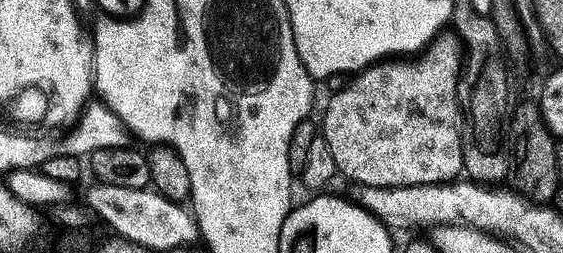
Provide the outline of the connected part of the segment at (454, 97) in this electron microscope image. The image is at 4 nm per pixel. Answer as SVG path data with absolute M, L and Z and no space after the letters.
M442 34L425 49L420 58L412 62L382 62L354 75L348 86L332 97L333 101L325 112L325 128L323 124L323 135L337 163L338 173L354 185L376 188L454 183L465 166L460 127L462 68L461 37Z

